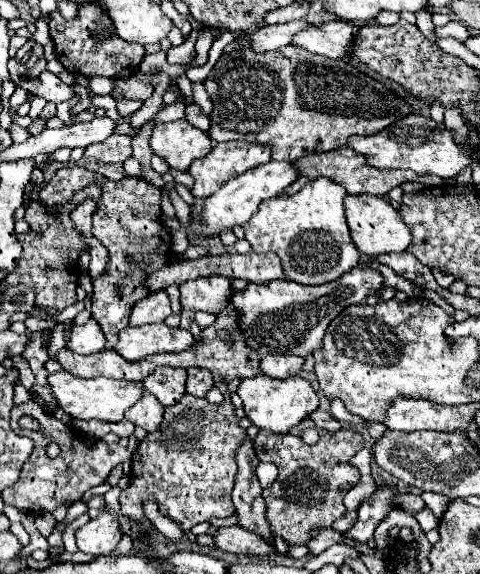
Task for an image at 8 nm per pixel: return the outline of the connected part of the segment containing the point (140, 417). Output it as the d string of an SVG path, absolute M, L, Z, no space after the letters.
M148 391L142 395L140 401L136 401L128 411L126 411L126 419L132 421L136 427L146 429L148 433L156 431L160 421L162 421L162 413L164 407L162 403L158 403L158 399L154 395L150 395Z

